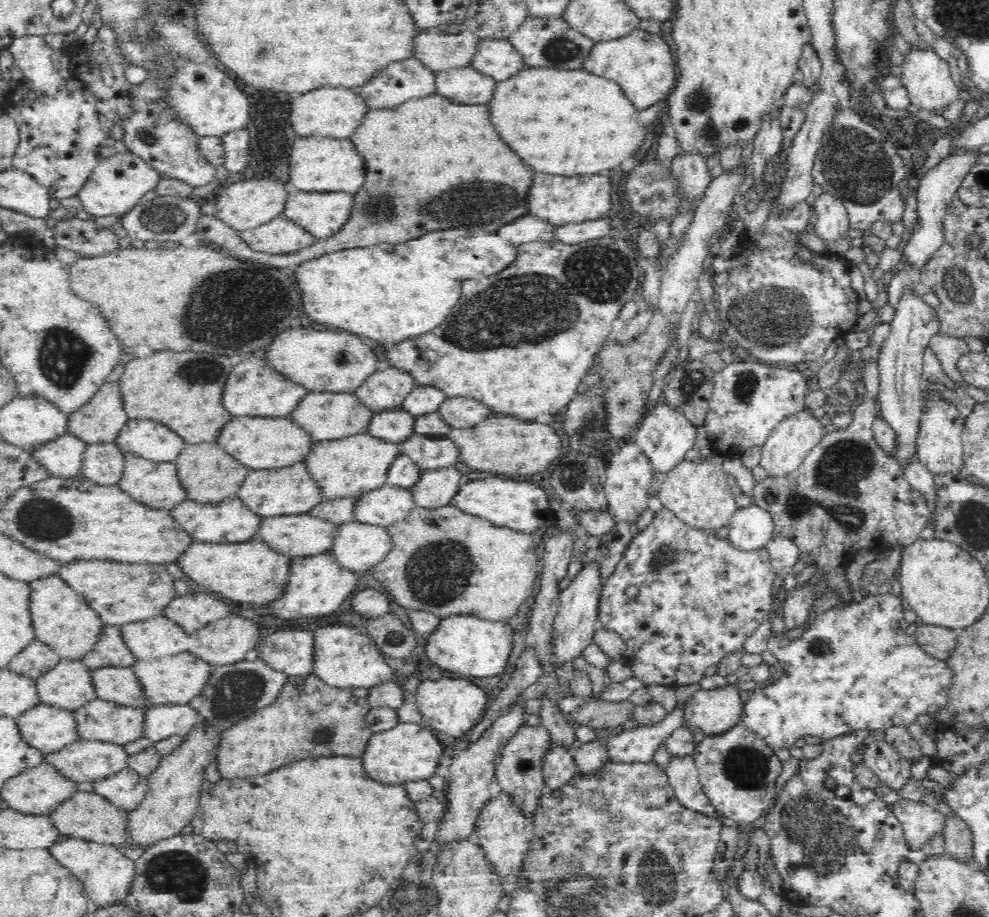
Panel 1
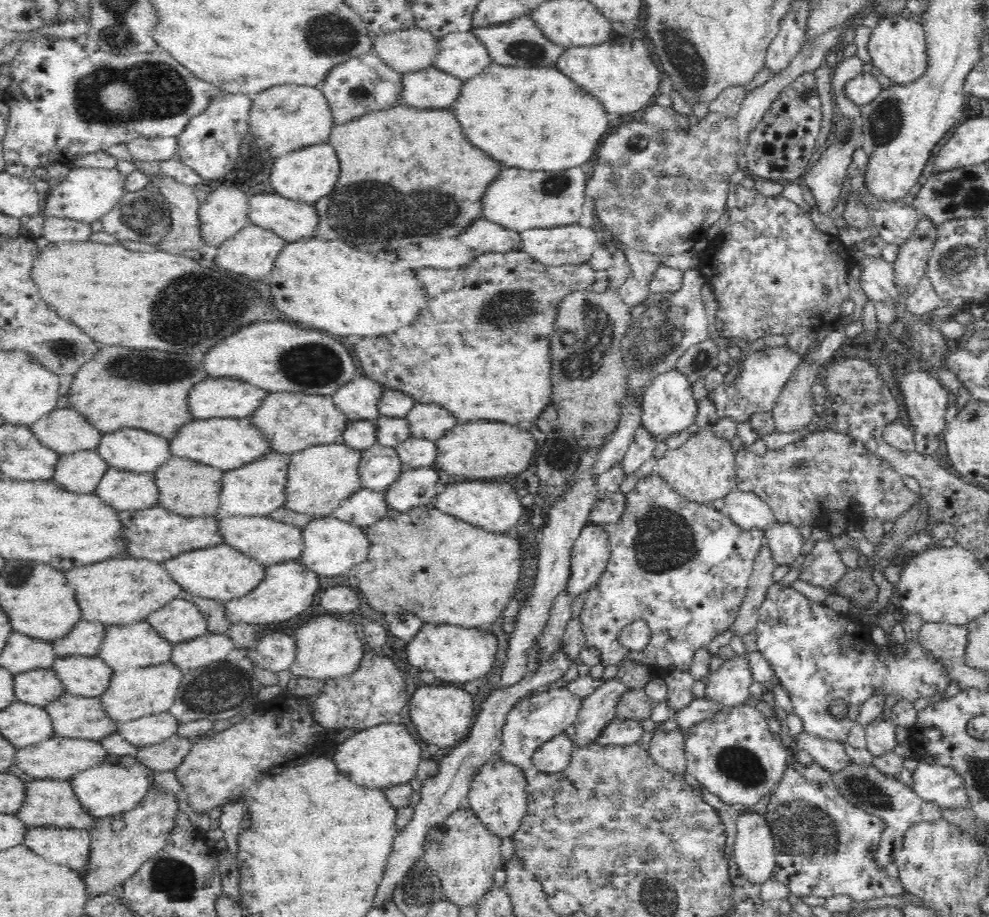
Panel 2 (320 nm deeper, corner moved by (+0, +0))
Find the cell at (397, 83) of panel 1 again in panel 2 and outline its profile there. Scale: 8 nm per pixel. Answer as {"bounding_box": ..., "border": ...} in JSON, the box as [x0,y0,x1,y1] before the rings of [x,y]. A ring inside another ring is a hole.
{"bounding_box":[319,52,404,126],"border":[[[370,52],[332,68],[319,88],[331,102],[335,125],[338,126],[369,112],[386,111],[399,105],[404,93],[402,76],[403,73],[384,63],[380,55]]]}

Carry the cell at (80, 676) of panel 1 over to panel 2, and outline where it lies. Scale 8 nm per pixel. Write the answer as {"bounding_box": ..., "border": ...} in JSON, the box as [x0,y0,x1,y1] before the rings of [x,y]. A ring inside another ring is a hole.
{"bounding_box":[14,668,67,708],"border":[[[40,668],[14,675],[14,690],[18,701],[44,708],[67,693],[54,669]]]}

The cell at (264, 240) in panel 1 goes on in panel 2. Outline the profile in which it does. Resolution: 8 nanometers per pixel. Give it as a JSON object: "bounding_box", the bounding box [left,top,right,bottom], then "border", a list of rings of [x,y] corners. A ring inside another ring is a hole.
{"bounding_box":[214,224,288,280],"border":[[[251,224],[242,228],[238,234],[234,234],[219,246],[214,258],[214,268],[226,269],[239,277],[252,278],[252,280],[268,278],[274,264],[276,264],[276,258],[280,256],[280,252],[284,250],[288,243],[278,233]]]}

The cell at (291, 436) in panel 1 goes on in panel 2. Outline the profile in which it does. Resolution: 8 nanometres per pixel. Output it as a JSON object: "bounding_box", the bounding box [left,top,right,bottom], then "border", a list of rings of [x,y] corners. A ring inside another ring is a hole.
{"bounding_box":[170,417,274,471],"border":[[[220,417],[195,419],[194,422],[184,424],[176,432],[174,439],[170,440],[170,451],[174,456],[188,457],[214,468],[230,471],[256,462],[268,455],[268,452],[274,452],[274,449],[266,433],[250,419]]]}

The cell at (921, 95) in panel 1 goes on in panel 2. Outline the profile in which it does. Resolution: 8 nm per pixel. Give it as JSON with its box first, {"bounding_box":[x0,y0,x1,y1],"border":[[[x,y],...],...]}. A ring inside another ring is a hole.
{"bounding_box":[867,16,928,86],"border":[[[882,16],[877,26],[872,29],[867,51],[873,66],[888,76],[893,84],[908,86],[920,80],[928,70],[928,43],[922,22],[912,18],[898,16]]]}

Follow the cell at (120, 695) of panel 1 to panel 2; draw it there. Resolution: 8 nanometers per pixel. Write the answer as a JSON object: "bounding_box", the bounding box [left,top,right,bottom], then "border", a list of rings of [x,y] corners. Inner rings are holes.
{"bounding_box":[52,656,114,698],"border":[[[56,656],[52,669],[60,675],[67,693],[88,698],[102,696],[114,675],[112,667],[98,656]]]}

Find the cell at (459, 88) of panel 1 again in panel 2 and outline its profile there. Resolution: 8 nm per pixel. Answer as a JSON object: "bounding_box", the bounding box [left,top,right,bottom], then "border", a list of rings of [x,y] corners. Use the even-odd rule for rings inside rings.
{"bounding_box":[400,65,463,109],"border":[[[432,65],[418,72],[404,73],[400,105],[426,109],[449,109],[459,98],[463,80]]]}

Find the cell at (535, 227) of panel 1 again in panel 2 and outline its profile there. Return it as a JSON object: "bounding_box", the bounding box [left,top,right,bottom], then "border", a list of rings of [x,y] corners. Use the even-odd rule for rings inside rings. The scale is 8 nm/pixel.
{"bounding_box":[457,216,520,253],"border":[[[482,216],[466,228],[464,235],[457,236],[462,243],[477,253],[508,252],[514,250],[520,241],[520,232],[509,230]]]}

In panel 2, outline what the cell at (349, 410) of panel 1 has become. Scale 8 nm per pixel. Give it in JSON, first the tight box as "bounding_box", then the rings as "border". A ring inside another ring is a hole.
{"bounding_box":[248,392,348,452],"border":[[[292,392],[271,393],[248,419],[256,423],[272,443],[274,452],[295,452],[312,445],[342,443],[348,428],[348,415],[336,405],[332,395],[318,396]]]}

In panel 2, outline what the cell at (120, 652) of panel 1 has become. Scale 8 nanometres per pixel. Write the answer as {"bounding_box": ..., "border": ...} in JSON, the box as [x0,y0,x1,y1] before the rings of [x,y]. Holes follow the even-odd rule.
{"bounding_box":[52,619,107,658],"border":[[[82,619],[64,639],[52,643],[54,651],[60,658],[97,656],[106,632],[107,625]]]}

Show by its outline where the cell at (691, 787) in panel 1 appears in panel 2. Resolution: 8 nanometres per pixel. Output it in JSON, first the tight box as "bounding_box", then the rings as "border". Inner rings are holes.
{"bounding_box":[649,729,686,776],"border":[[[657,729],[649,744],[649,753],[656,764],[680,776],[686,774],[685,738],[681,731]]]}

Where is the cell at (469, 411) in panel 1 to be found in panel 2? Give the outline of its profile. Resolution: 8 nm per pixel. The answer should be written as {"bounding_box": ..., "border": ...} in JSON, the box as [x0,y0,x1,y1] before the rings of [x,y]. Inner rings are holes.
{"bounding_box":[405,403,460,441],"border":[[[417,403],[405,418],[410,423],[411,436],[433,441],[460,422],[450,409],[436,403]]]}

